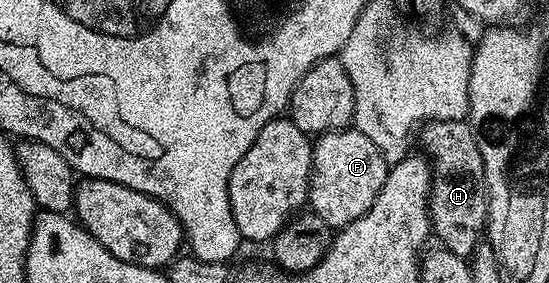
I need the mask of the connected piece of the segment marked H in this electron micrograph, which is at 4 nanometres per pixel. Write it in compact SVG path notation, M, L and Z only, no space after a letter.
M468 120L430 121L420 130L419 138L425 144L424 156L431 162L433 189L429 192L429 224L434 238L455 255L472 258L473 249L486 232L485 220L489 218L489 198L485 196L485 172L483 155L479 155L477 133Z

